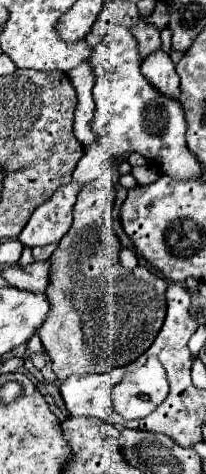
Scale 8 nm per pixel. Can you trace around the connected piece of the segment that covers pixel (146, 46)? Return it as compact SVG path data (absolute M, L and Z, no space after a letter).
M143 20L137 24L137 28L131 30L131 34L137 38L137 48L141 54L141 60L145 60L153 48L159 50L161 48L161 38L159 38L159 30L155 30L153 26L147 26Z

